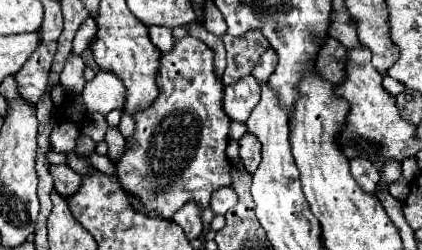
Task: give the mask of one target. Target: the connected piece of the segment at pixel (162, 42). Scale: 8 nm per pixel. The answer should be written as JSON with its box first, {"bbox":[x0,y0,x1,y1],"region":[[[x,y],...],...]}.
{"bbox":[149,25,173,51],"region":[[[151,25],[149,27],[149,39],[151,43],[159,49],[159,51],[169,51],[173,47],[173,35],[171,35],[171,29],[163,29],[161,25]]]}

